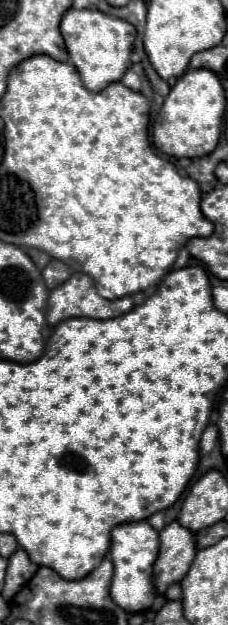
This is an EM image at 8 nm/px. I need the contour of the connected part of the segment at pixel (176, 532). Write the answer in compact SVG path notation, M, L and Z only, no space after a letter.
M177 522L165 526L159 534L161 546L159 556L155 560L155 590L157 594L165 594L165 590L173 582L181 582L187 574L193 558L195 558L195 538L193 534Z

